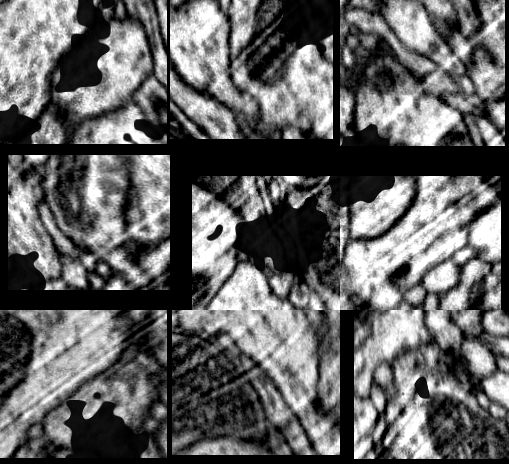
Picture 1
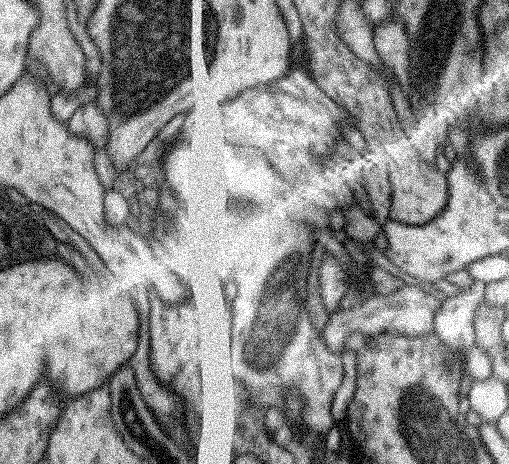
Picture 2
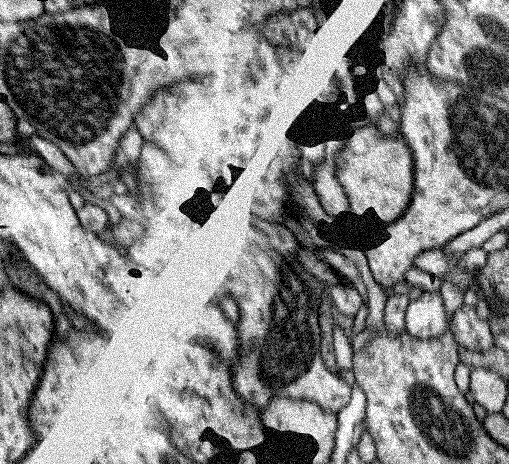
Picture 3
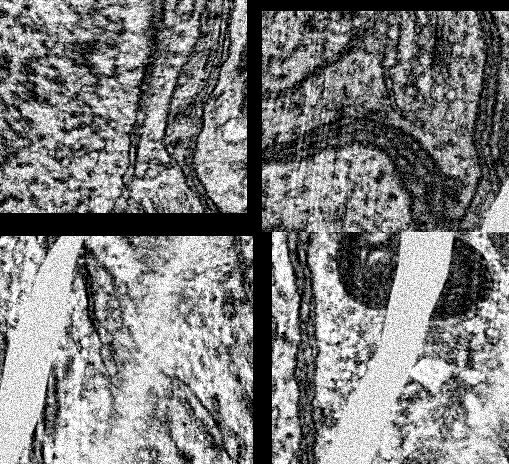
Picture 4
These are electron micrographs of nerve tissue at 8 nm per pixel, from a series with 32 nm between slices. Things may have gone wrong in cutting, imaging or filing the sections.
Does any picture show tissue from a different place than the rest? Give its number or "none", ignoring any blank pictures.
4

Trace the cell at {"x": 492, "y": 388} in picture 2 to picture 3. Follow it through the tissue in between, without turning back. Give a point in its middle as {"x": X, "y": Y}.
{"x": 489, "y": 392}

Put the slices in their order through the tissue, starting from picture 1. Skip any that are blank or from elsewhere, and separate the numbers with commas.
1, 2, 3

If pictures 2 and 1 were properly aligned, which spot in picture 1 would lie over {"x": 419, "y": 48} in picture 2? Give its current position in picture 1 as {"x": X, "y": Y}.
{"x": 55, "y": 162}

